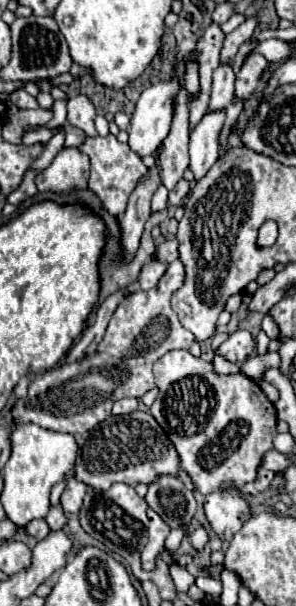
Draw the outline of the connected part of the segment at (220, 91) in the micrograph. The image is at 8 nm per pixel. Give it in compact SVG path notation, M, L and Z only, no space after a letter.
M221 63L213 73L213 91L209 99L209 111L225 109L235 93L235 71L231 63Z

